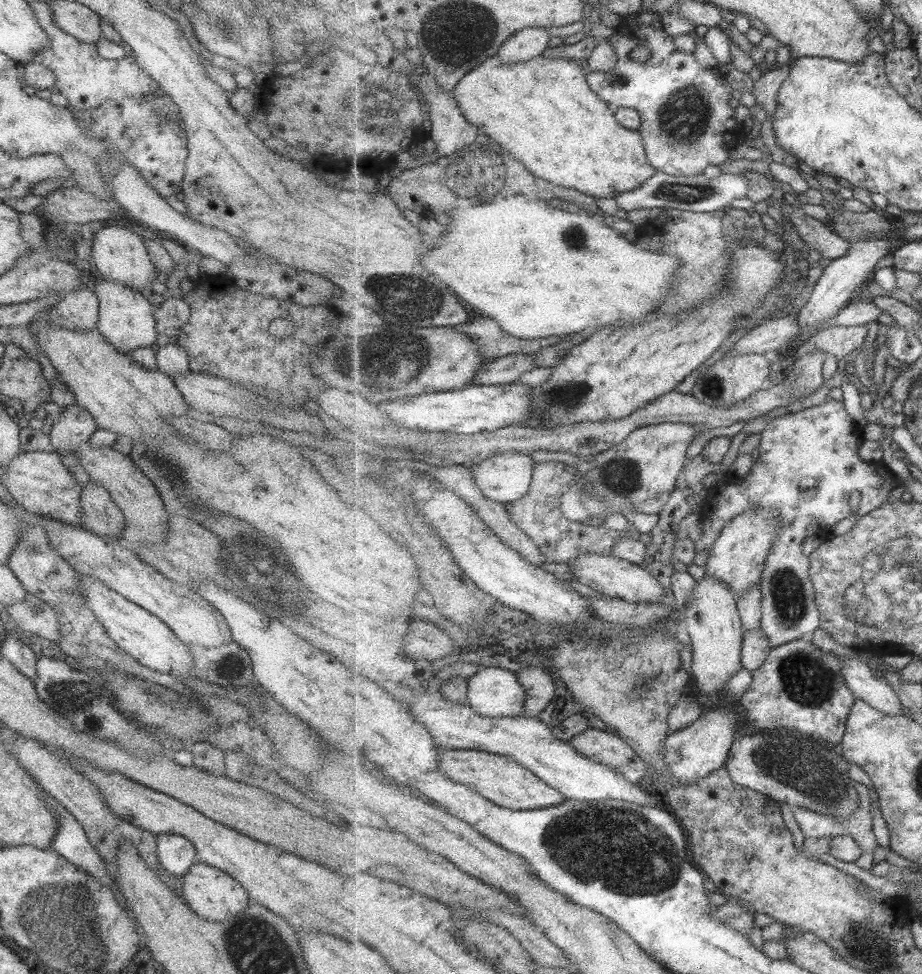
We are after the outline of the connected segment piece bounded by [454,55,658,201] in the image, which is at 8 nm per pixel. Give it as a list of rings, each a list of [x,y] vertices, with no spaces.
[[[498,55],[491,60],[487,60],[485,64],[475,68],[475,70],[466,74],[455,87],[454,99],[458,102],[465,118],[473,125],[478,126],[481,131],[486,133],[490,140],[496,141],[505,150],[517,160],[520,160],[533,174],[551,181],[559,186],[574,188],[582,193],[590,195],[594,198],[609,198],[615,201],[615,198],[625,192],[631,192],[643,186],[658,170],[651,166],[646,153],[642,134],[639,130],[629,130],[618,121],[615,109],[608,102],[605,102],[592,88],[588,81],[587,71],[583,70],[583,66],[579,62],[563,58],[545,58],[545,56],[537,56],[527,62],[517,62],[517,64],[503,64]]]

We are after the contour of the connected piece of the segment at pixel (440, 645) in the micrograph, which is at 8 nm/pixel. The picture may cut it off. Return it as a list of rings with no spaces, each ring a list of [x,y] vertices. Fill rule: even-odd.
[[[424,615],[410,623],[407,653],[413,658],[443,658],[457,650],[451,636],[435,624],[432,616]]]

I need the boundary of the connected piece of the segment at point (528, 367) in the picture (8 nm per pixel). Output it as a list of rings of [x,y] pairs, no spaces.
[[[515,353],[508,357],[491,359],[480,368],[474,384],[502,385],[512,383],[519,380],[521,374],[527,374],[537,367],[535,354]]]

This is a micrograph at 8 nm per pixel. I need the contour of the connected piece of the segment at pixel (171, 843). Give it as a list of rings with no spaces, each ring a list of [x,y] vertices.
[[[173,833],[156,835],[156,857],[169,875],[182,878],[187,869],[196,861],[193,843]]]

